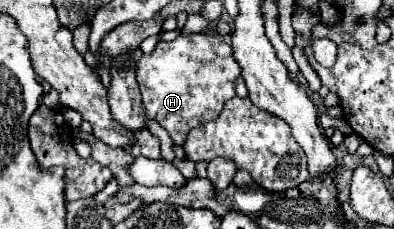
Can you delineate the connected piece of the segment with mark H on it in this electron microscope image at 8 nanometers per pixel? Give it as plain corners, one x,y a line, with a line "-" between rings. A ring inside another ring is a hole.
199,33
199,35
179,35
171,43
157,43
151,55
143,55
137,63
137,83
143,95
143,107
147,119
159,121
167,133
173,137
173,143
183,145
187,133
207,121
213,121
221,115
225,101
235,97
235,81
241,77
241,67
233,59
233,49
219,35

